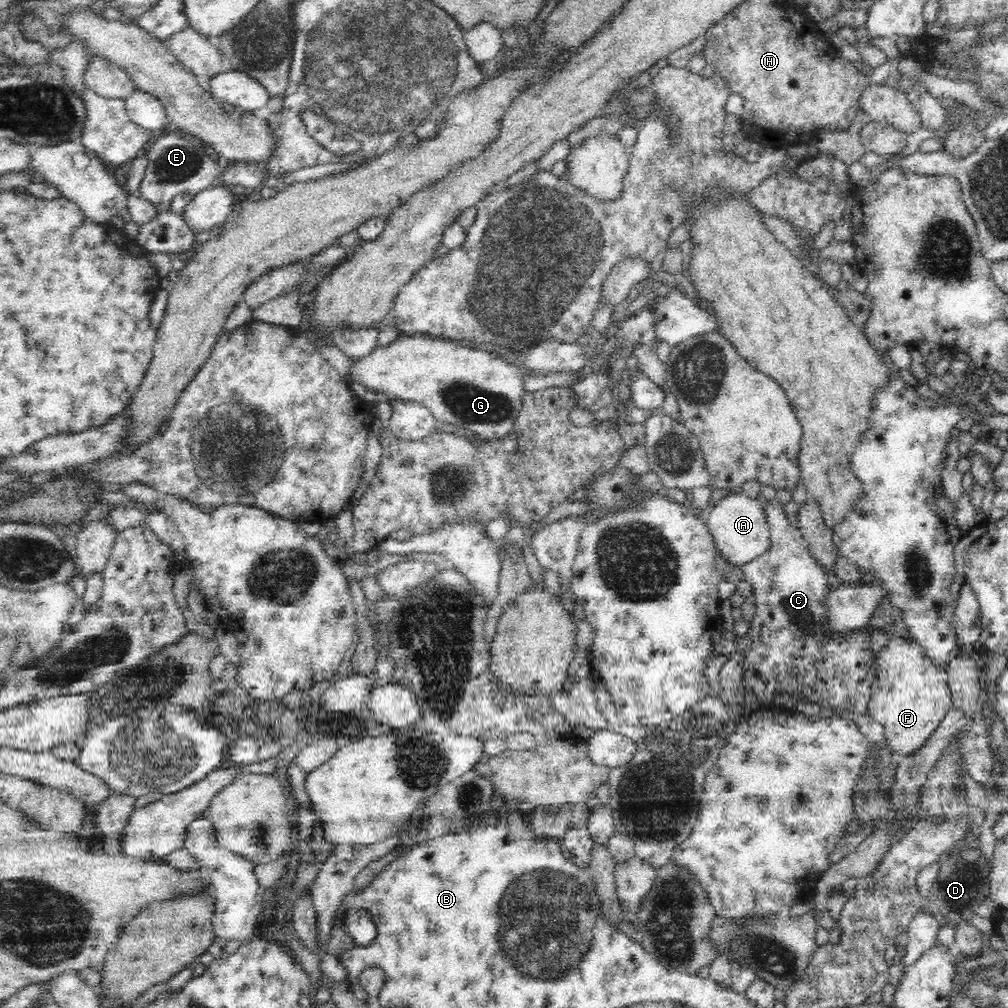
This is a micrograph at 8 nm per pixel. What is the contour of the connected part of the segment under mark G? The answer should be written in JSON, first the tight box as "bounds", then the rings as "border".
{"bounds":[350,333,524,440],"border":[[[423,333],[404,336],[400,334],[394,342],[377,345],[370,354],[362,358],[350,359],[352,378],[358,380],[367,390],[375,391],[381,397],[390,400],[396,398],[423,404],[433,412],[438,422],[464,426],[487,440],[507,437],[523,408],[524,371],[512,363],[508,364],[504,355],[494,349],[472,348],[466,346],[465,342],[444,336]]]}

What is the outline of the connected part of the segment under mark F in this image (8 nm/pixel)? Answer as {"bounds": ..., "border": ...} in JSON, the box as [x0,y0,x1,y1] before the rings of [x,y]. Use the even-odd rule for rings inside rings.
{"bounds":[867,629,953,759],"border":[[[902,629],[903,635],[889,637],[886,648],[875,658],[874,682],[867,714],[885,729],[885,740],[897,759],[917,752],[953,708],[946,664],[932,660],[926,649]]]}

